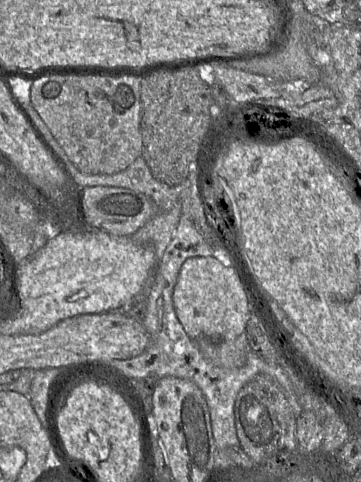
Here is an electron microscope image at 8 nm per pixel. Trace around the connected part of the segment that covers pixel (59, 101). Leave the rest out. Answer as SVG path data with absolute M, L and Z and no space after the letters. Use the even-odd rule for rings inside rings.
M46 76L32 81L30 95L33 107L82 173L115 174L142 155L141 80L132 76Z

